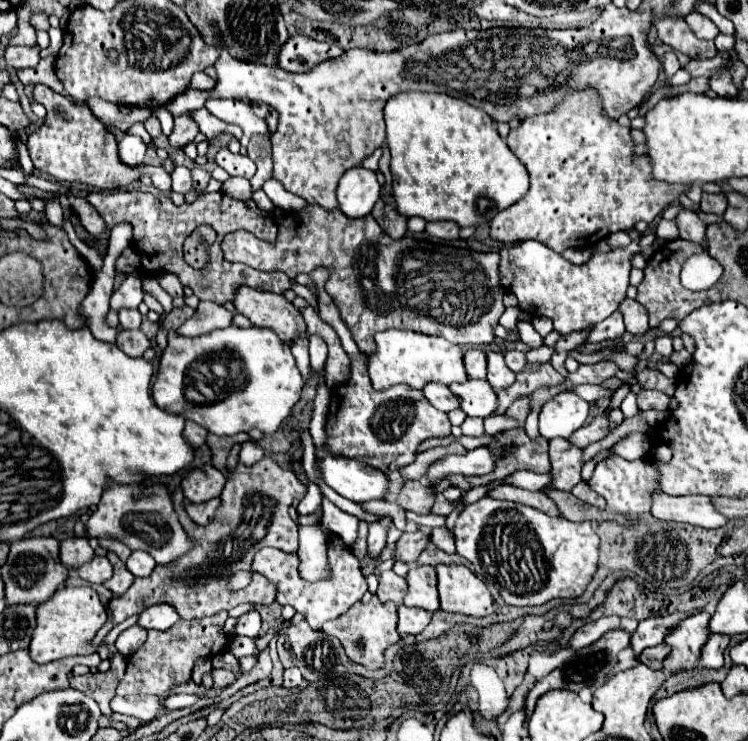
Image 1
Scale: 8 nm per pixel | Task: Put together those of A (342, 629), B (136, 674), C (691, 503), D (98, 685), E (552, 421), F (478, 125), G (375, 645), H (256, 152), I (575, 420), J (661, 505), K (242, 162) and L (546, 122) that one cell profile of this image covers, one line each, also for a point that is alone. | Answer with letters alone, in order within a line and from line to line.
A G
B
C J
D
E I
F
H
K
L

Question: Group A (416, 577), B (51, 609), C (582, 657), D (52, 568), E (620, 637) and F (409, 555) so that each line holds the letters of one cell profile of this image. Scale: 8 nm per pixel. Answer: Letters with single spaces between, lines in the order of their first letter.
A
B
C E
D
F

